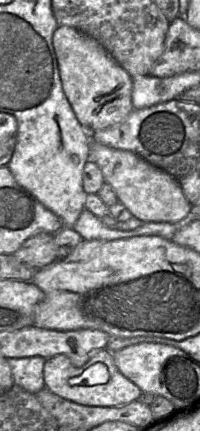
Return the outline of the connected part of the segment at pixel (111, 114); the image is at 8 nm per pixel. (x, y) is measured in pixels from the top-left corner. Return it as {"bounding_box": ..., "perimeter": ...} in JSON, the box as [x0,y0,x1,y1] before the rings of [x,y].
{"bounding_box":[53,25,133,131],"perimeter":[[[59,25],[53,35],[62,87],[80,124],[88,131],[107,128],[133,110],[133,78],[94,38],[76,28]]]}

